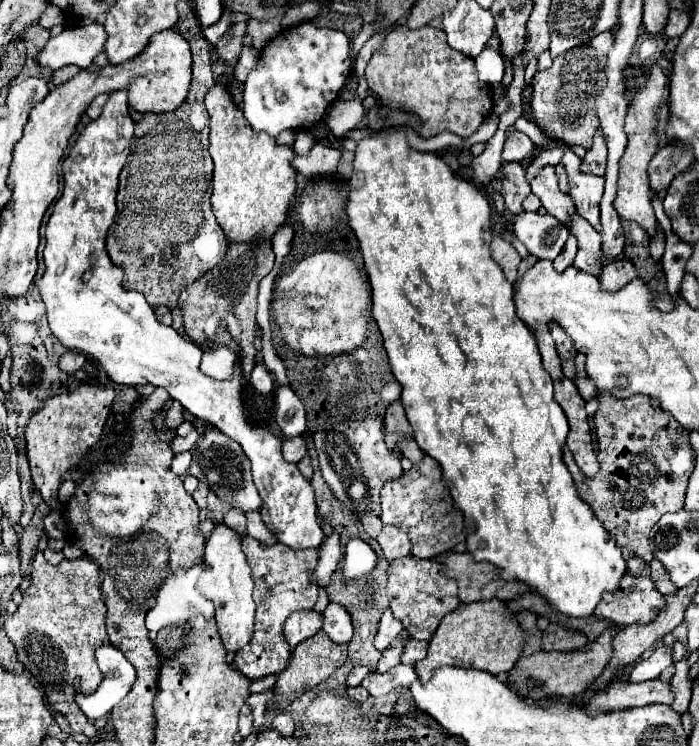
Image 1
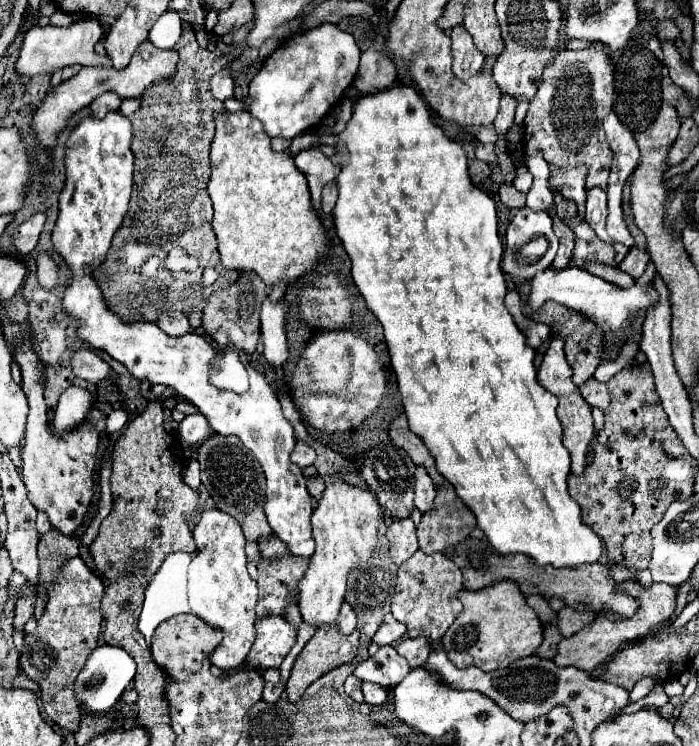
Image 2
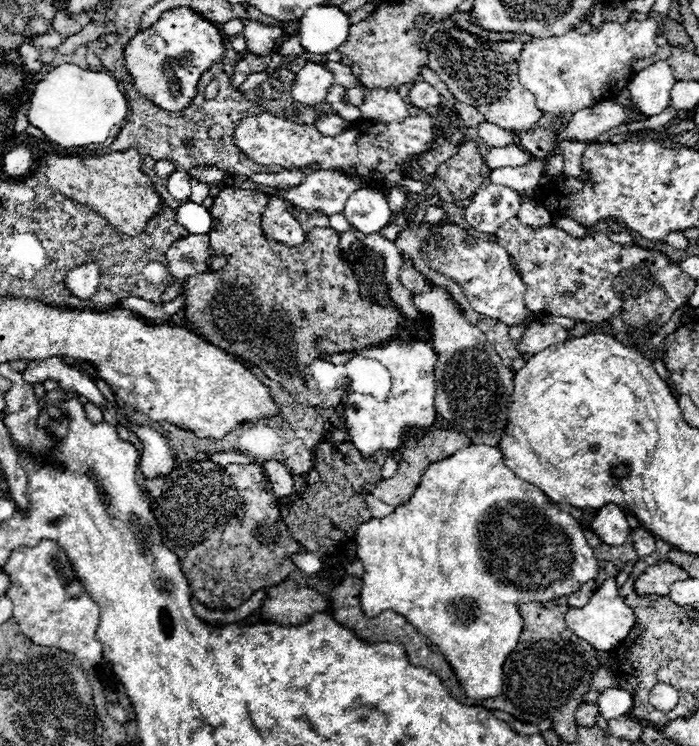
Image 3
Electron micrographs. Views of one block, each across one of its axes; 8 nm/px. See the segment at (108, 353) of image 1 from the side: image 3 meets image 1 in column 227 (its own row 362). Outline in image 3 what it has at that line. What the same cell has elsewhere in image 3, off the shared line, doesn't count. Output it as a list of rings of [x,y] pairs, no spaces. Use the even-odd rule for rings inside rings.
[[[394,338],[394,340],[380,344],[380,346],[374,346],[374,348],[364,348],[358,354],[374,358],[390,370],[392,390],[390,390],[386,402],[376,402],[370,396],[348,392],[346,406],[344,406],[346,430],[348,430],[354,446],[366,456],[372,456],[376,450],[392,452],[392,450],[400,448],[402,436],[408,430],[430,428],[436,418],[436,410],[434,410],[436,354],[428,344],[424,344],[420,340],[404,342],[400,338]]]

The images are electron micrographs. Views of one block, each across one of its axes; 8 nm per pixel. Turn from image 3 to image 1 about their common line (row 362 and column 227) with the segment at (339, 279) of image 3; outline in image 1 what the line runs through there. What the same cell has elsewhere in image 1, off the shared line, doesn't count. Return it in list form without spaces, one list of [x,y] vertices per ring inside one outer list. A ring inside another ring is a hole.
[[[264,242],[230,244],[228,254],[226,254],[226,264],[220,262],[214,270],[210,270],[208,274],[198,278],[196,282],[188,284],[182,290],[180,300],[178,300],[178,306],[180,306],[182,316],[184,316],[184,330],[196,344],[208,348],[210,338],[214,336],[214,332],[220,326],[226,328],[236,342],[238,342],[238,336],[244,333],[244,338],[240,340],[240,344],[242,344],[242,370],[246,376],[254,368],[254,354],[256,354],[256,348],[252,342],[256,338],[258,284],[272,270],[272,266],[274,266],[274,252],[268,244],[264,244]],[[220,310],[226,310],[226,312],[220,312]],[[228,310],[232,310],[232,312],[228,312]],[[234,312],[236,312],[236,316],[234,316]]]

